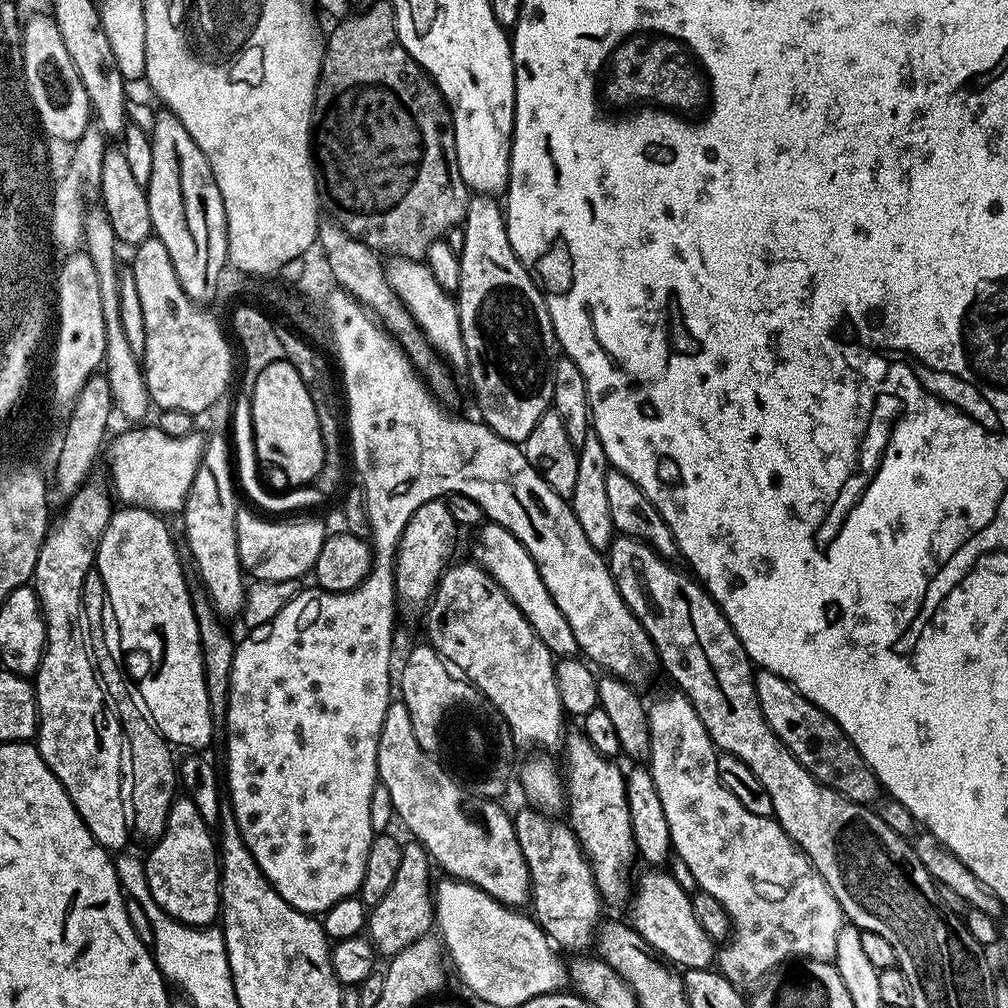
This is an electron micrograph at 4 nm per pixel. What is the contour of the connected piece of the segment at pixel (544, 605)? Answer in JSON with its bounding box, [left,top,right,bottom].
[472,522,578,658]

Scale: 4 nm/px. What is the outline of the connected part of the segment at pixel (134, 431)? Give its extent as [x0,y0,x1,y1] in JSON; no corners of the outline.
[106,426,205,514]

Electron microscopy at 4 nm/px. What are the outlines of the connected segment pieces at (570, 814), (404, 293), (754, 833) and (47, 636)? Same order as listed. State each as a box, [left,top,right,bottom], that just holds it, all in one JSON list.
[[562,730,637,904],[384,256,468,369],[647,690,846,990],[34,478,130,854]]

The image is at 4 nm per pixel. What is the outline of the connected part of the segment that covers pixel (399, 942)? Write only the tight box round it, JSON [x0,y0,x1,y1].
[366,839,436,957]

